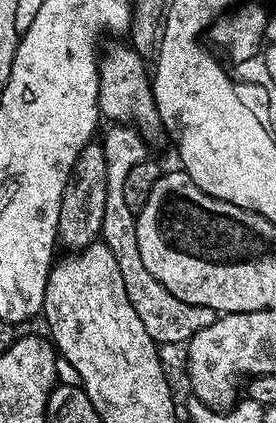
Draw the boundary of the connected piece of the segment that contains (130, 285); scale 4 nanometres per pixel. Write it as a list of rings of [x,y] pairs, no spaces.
[[[116,123],[101,137],[101,143],[105,150],[105,166],[109,173],[109,186],[105,194],[105,218],[103,219],[102,243],[113,250],[113,258],[117,258],[117,266],[121,269],[121,282],[125,282],[125,294],[129,302],[133,302],[133,310],[137,310],[137,318],[149,330],[149,338],[153,338],[156,345],[179,344],[186,345],[205,326],[213,326],[217,314],[211,308],[205,306],[193,306],[189,302],[181,302],[181,298],[173,298],[149,270],[145,270],[145,262],[141,262],[141,250],[137,250],[137,238],[135,237],[136,213],[132,205],[127,202],[125,190],[125,178],[129,178],[129,170],[137,166],[137,162],[148,159],[148,141],[143,139],[137,128],[125,124]]]

